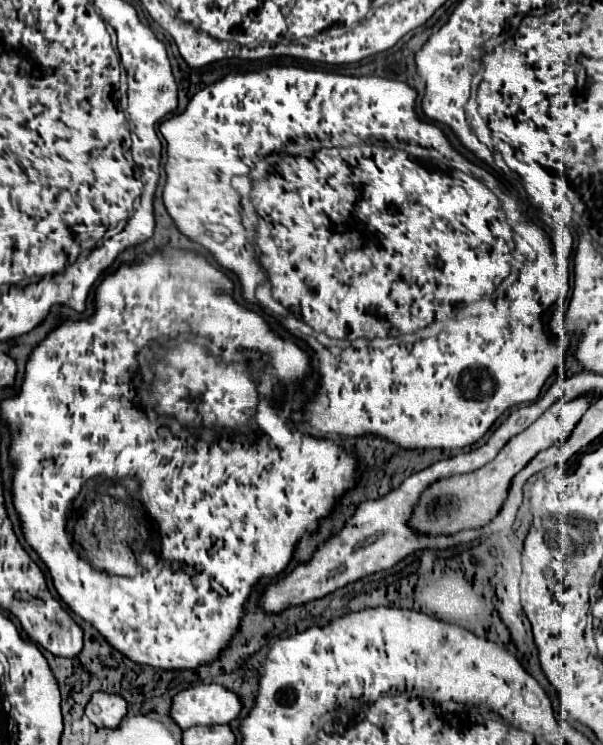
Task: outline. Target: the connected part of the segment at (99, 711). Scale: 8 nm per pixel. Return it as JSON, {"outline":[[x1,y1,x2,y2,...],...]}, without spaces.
{"outline":[[96,692,90,698,90,702,86,704,84,714,98,728,116,728,122,722,122,718,126,716,126,708,128,704,124,702,122,696]]}

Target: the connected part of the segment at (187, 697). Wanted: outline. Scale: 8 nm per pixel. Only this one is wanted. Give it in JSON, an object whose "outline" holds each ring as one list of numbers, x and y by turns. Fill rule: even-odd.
{"outline":[[192,686,178,692,172,700,170,718,182,728,228,724,242,710,240,698,224,686]]}

